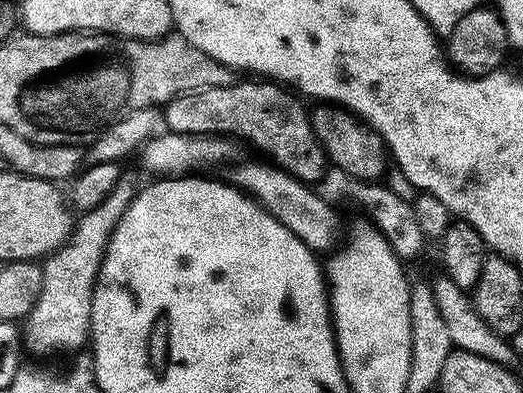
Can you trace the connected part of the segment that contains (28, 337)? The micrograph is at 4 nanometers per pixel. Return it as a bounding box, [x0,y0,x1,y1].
[22,177,138,358]

